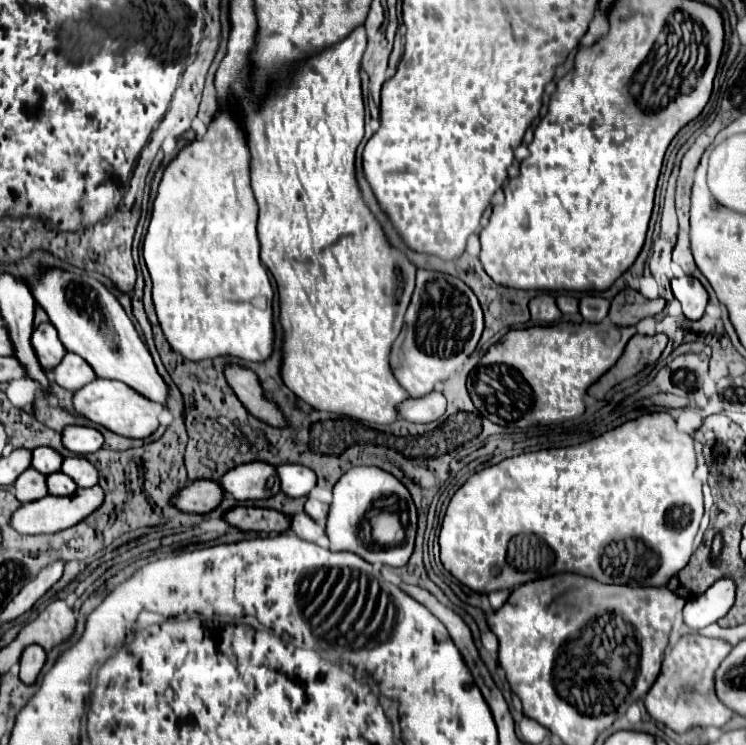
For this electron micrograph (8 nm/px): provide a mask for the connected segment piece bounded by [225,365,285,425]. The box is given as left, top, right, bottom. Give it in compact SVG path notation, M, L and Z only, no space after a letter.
M227 367L225 369L227 383L235 391L235 395L243 401L243 405L259 419L263 419L269 425L285 425L285 419L277 405L269 403L263 397L263 389L259 385L259 379L253 371L243 369L243 367Z

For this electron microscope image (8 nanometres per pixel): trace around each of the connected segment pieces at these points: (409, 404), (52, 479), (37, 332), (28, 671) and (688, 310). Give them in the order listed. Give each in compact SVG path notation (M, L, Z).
M431 391L421 399L407 399L397 407L399 415L413 423L437 421L447 411L447 399L439 391Z
M57 471L57 473L53 473L53 475L47 477L47 489L49 489L49 495L59 495L59 497L63 497L63 495L75 493L77 485L75 485L65 473Z
M41 323L33 329L33 335L31 335L31 345L37 353L37 359L41 363L43 369L53 369L61 359L63 355L67 353L59 341L59 335L57 335L57 329L51 325L51 323Z
M27 645L23 655L21 655L21 671L19 671L19 677L23 683L31 685L35 683L41 667L45 663L45 649L41 645Z
M679 277L671 281L675 299L683 305L683 315L691 321L703 317L707 307L707 291L695 277Z

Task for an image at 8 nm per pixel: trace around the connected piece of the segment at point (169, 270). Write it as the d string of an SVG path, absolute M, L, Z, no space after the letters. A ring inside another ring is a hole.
M217 111L213 123L207 129L207 135L199 141L189 143L187 147L183 147L179 151L179 155L167 165L161 185L159 185L159 193L155 197L153 203L153 213L151 213L151 223L145 235L145 243L143 243L143 257L149 269L149 275L153 279L153 303L155 303L155 311L163 329L165 339L169 341L169 345L173 347L173 351L181 353L181 357L189 359L189 361L205 361L205 359L237 359L243 363L263 363L267 359L271 359L273 355L273 343L275 343L275 327L273 327L273 287L267 275L265 265L259 259L259 241L257 241L257 203L249 185L249 149L247 149L247 141L243 137L241 125L235 121L235 117L231 117L229 113L221 113Z

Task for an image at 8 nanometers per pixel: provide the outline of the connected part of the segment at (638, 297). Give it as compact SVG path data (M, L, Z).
M623 289L617 293L617 297L611 303L609 319L615 325L629 327L629 325L637 325L645 317L653 317L661 313L663 307L665 307L665 299L649 301L635 289Z

